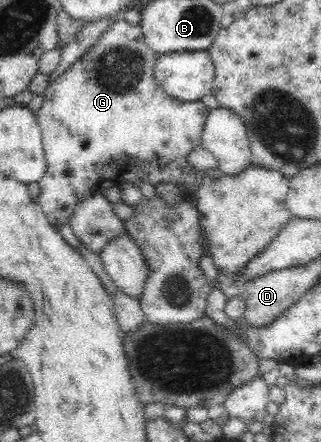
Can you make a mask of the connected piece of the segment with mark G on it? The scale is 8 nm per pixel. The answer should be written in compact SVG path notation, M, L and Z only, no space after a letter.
M118 19L104 32L97 43L89 49L88 53L84 54L73 66L70 66L64 71L58 79L49 84L43 93L42 105L36 114L36 121L38 122L38 126L40 126L40 133L42 134L44 157L47 163L44 177L37 182L40 185L40 195L36 198L36 202L38 202L38 206L41 207L42 212L44 212L48 220L50 220L50 223L54 224L58 229L62 227L63 224L69 223L69 219L72 213L74 213L78 201L84 199L84 197L88 197L88 195L92 195L92 193L102 193L102 191L106 191L107 188L117 187L120 189L127 182L133 182L138 186L139 180L151 184L154 188L158 183L172 183L178 187L180 184L184 183L186 186L191 186L191 188L186 188L184 193L185 202L188 205L192 205L195 204L195 191L198 187L202 187L204 182L207 181L206 177L202 177L204 175L199 174L200 169L195 170L188 164L186 157L192 149L201 145L202 130L208 112L211 109L203 104L201 100L189 102L174 99L172 96L167 95L159 86L153 72L158 55L154 54L148 48L140 24L132 24L124 19Z

